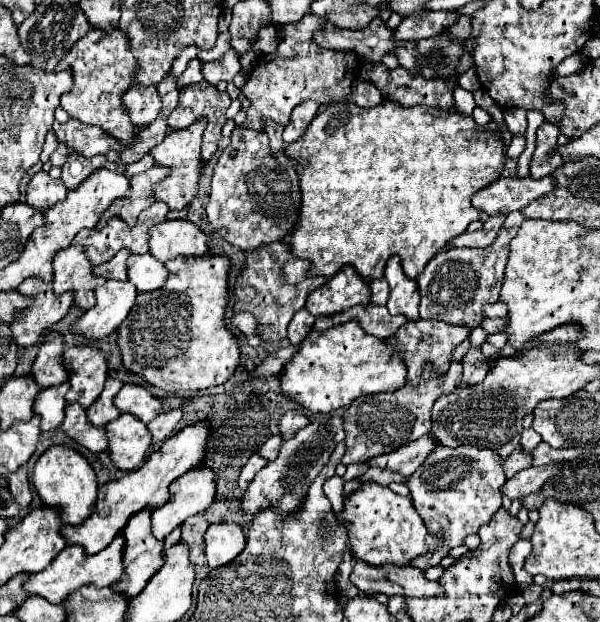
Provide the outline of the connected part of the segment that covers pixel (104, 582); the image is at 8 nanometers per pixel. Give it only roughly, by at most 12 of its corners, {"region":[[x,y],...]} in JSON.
{"region":[[122,535],[96,555],[70,545],[24,591],[62,603],[84,585],[122,577]]}

